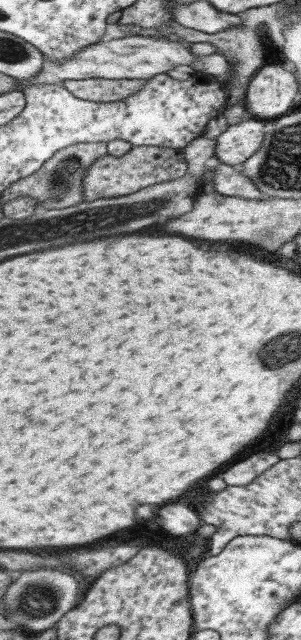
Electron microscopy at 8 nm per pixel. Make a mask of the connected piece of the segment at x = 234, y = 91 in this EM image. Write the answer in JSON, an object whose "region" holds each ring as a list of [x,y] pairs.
{"region":[[[173,20],[169,21],[169,23],[166,26],[163,26],[158,32],[156,32],[156,34],[176,34],[176,36],[178,36],[182,42],[186,42],[188,44],[210,43],[210,45],[212,45],[212,47],[216,49],[215,51],[218,54],[222,53],[222,55],[224,55],[224,58],[227,58],[228,60],[231,60],[233,62],[234,80],[232,80],[230,84],[224,85],[227,93],[227,107],[230,107],[230,105],[234,105],[234,103],[239,103],[244,99],[245,89],[247,88],[250,78],[252,78],[252,76],[254,76],[254,74],[263,67],[263,50],[260,47],[262,38],[258,31],[254,31],[248,27],[245,27],[244,25],[238,28],[231,28],[222,31],[218,34],[206,34],[201,33],[200,31],[195,31],[194,29],[181,27]]]}

